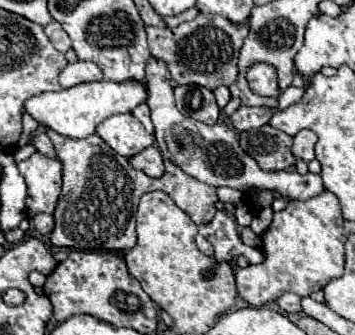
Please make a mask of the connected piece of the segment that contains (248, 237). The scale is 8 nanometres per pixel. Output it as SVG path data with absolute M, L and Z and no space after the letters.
M243 227L243 229L241 229L241 241L243 241L245 245L251 245L251 247L255 247L255 249L261 249L261 237L259 237L257 233L253 233L251 227Z

